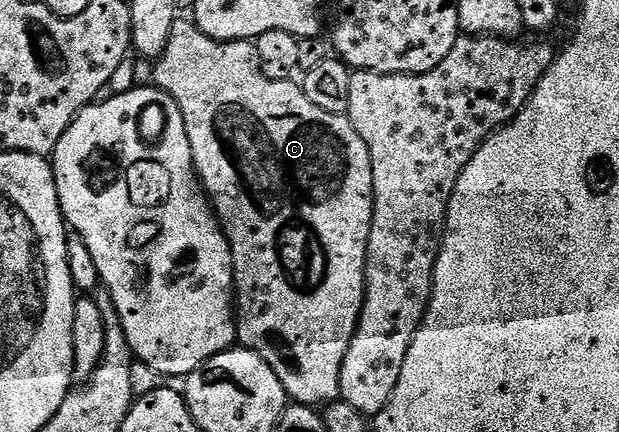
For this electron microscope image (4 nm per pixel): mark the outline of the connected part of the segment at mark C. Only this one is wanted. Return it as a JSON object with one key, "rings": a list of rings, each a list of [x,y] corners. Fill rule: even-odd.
{"rings":[[[176,19],[165,50],[158,60],[154,61],[153,68],[155,68],[154,87],[169,94],[181,110],[181,118],[185,118],[185,134],[189,134],[195,174],[199,178],[199,183],[203,185],[204,193],[219,221],[219,227],[226,234],[231,247],[235,271],[233,307],[237,313],[235,335],[238,343],[258,354],[265,362],[269,362],[273,374],[281,378],[281,386],[285,386],[288,397],[294,403],[308,406],[331,404],[340,399],[341,370],[349,346],[360,331],[359,316],[364,315],[363,295],[367,289],[367,243],[373,222],[375,199],[373,198],[373,162],[369,158],[369,150],[361,134],[353,130],[346,115],[321,110],[321,106],[313,106],[313,102],[305,98],[302,83],[268,78],[261,70],[257,50],[252,41],[214,40],[190,19]]]}

